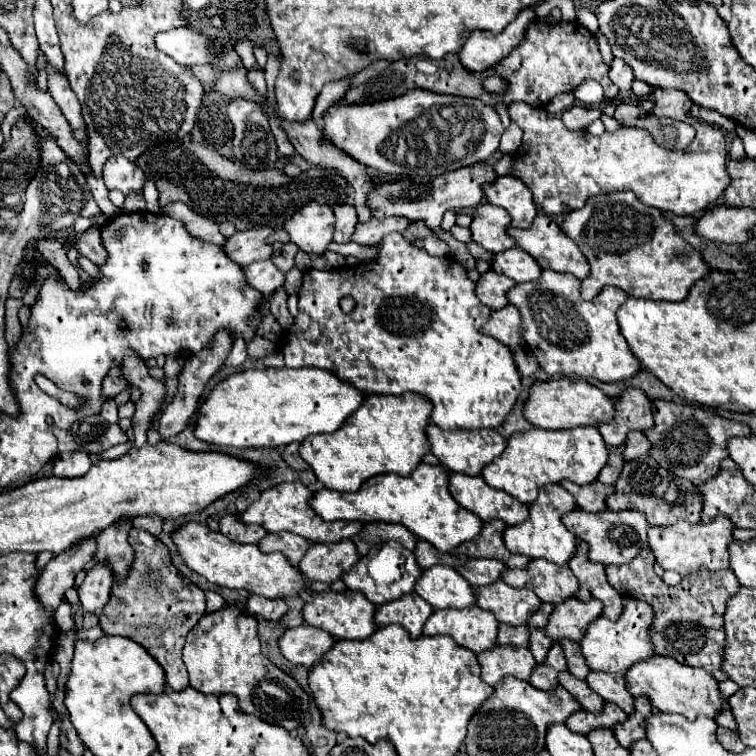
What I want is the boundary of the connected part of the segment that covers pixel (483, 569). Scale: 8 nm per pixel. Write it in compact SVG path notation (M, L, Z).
M469 560L467 564L459 566L459 574L471 584L471 586L489 586L497 580L501 580L501 574L505 572L507 566L503 566L503 562L499 560Z

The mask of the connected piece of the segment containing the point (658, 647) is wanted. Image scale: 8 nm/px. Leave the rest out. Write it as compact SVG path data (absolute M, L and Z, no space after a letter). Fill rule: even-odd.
M645 548L629 564L607 566L607 580L621 594L645 600L655 610L655 620L651 626L651 642L659 656L669 656L681 664L703 668L707 672L721 670L723 650L725 650L723 614L731 594L739 592L741 588L733 570L721 570L721 572L701 570L691 576L685 576L677 586L667 586L655 574L653 564L655 556L651 554L651 548Z

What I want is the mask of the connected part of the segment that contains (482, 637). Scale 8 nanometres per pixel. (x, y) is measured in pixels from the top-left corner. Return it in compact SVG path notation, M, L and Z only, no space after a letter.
M479 606L463 610L435 610L423 628L425 636L451 636L459 646L475 654L495 648L499 622Z

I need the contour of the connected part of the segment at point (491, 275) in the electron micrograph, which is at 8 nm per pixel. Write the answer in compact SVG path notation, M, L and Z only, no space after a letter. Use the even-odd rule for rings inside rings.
M493 270L485 272L479 282L477 282L477 298L489 306L491 310L501 310L503 306L507 306L507 292L515 286L517 282L511 282L511 278L503 276L503 274L495 274Z

